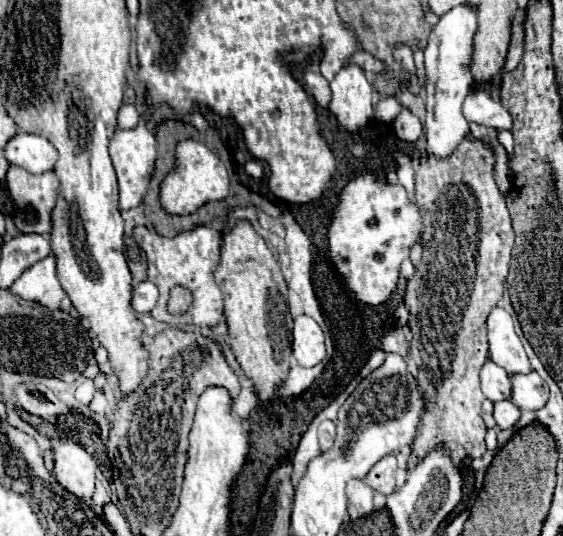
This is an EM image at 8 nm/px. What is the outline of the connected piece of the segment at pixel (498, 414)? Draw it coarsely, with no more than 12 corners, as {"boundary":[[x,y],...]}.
{"boundary":[[512,401],[494,405],[500,429],[520,421],[520,409]]}

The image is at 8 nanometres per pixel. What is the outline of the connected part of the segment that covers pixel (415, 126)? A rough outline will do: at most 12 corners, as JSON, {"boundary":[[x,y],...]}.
{"boundary":[[404,109],[394,119],[396,137],[416,143],[422,137],[422,123]]}

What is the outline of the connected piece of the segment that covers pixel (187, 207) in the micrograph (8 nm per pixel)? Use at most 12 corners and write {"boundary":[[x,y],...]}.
{"boundary":[[184,139],[160,185],[166,213],[228,197],[228,171],[204,143]]}

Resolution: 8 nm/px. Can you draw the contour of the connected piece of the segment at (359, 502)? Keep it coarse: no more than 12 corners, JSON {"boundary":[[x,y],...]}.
{"boundary":[[362,479],[346,485],[348,501],[358,515],[370,515],[372,489]]}

